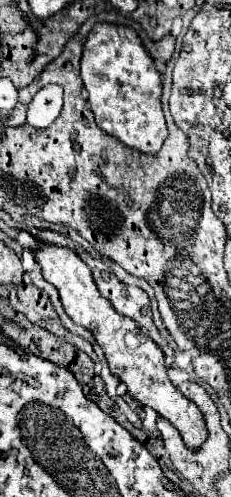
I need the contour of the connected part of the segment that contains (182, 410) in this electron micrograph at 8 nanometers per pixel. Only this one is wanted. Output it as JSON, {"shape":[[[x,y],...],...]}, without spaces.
{"shape":[[[39,241],[37,249],[31,249],[31,251],[35,255],[35,261],[41,265],[45,281],[51,283],[53,287],[57,287],[65,313],[73,319],[73,323],[77,323],[93,333],[93,337],[97,339],[99,347],[105,353],[105,359],[109,361],[111,373],[121,383],[125,383],[129,395],[135,401],[139,401],[141,405],[155,409],[161,417],[171,421],[177,427],[177,431],[181,433],[185,445],[189,449],[197,449],[201,445],[201,441],[205,441],[205,435],[207,435],[203,417],[201,417],[197,405],[187,401],[175,389],[175,385],[167,379],[163,351],[155,345],[155,341],[147,335],[141,335],[137,323],[131,317],[125,317],[113,309],[113,305],[99,293],[91,269],[73,249]]]}

